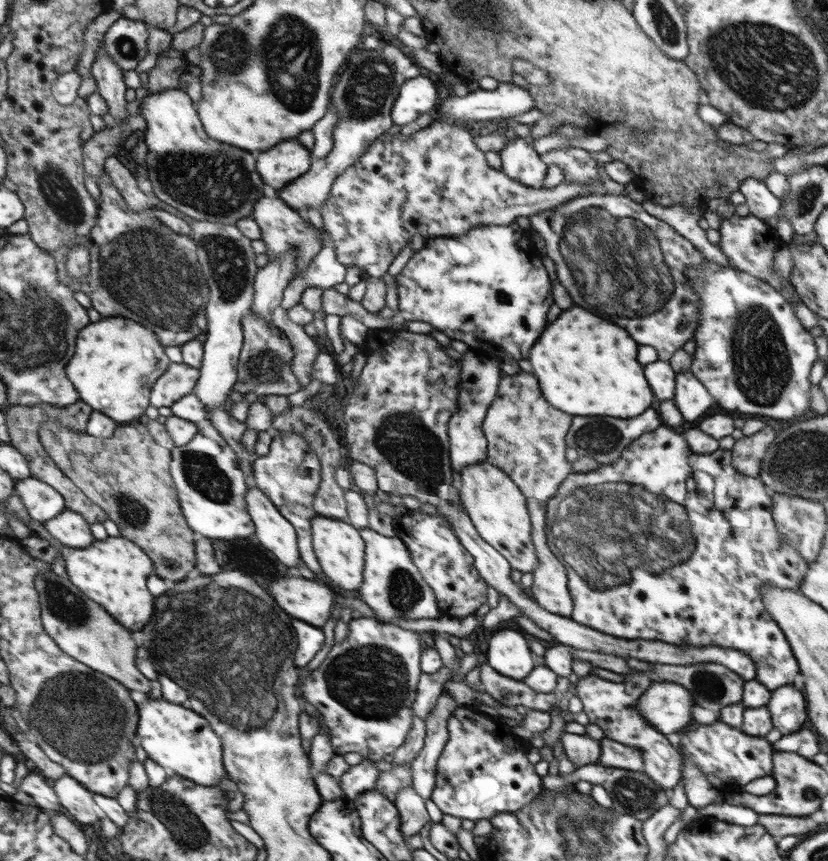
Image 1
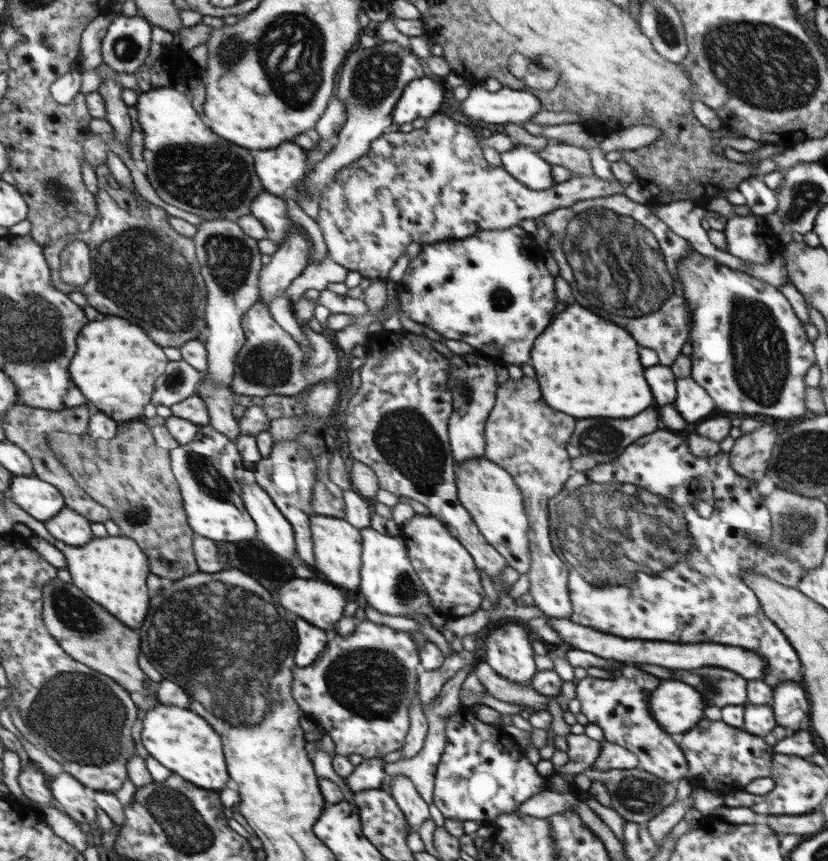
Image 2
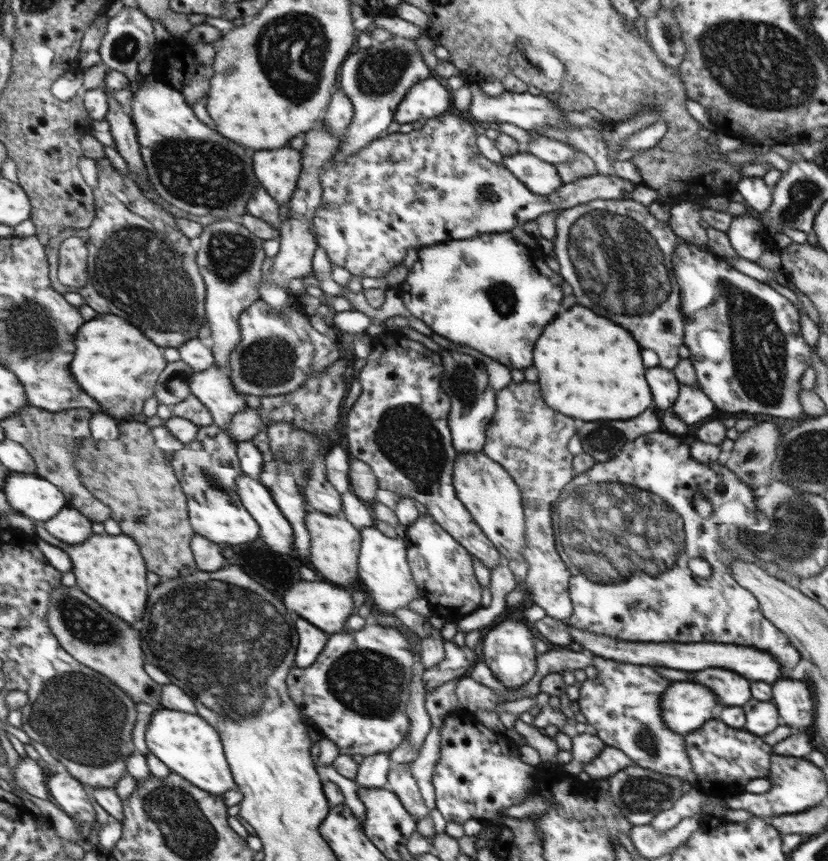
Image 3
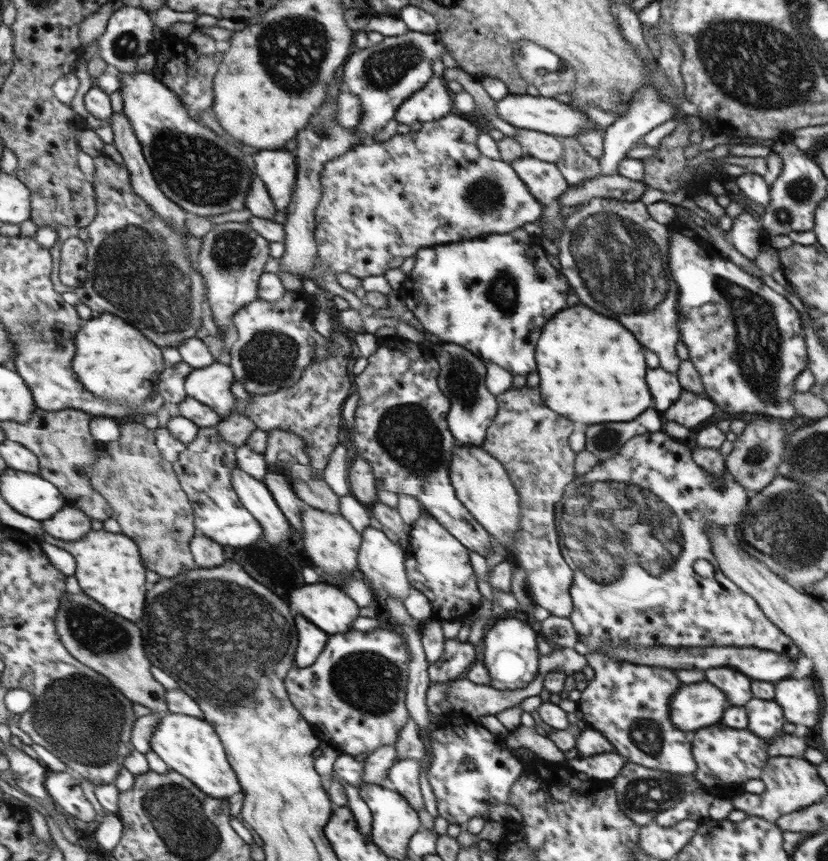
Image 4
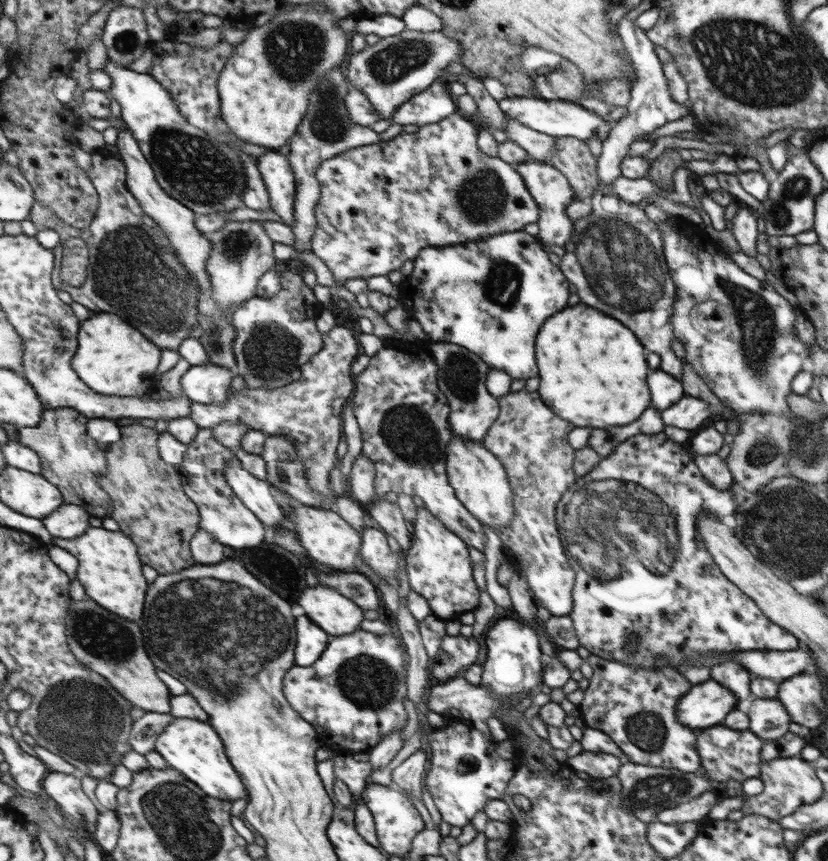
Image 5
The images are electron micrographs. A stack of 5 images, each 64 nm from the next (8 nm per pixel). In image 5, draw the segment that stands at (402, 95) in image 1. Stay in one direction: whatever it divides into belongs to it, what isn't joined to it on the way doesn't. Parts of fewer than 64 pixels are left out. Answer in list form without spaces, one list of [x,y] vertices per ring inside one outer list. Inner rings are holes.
[[[435,78],[430,84],[417,94],[414,94],[400,104],[393,112],[390,122],[395,124],[415,124],[425,126],[426,124],[438,123],[441,119],[453,115],[455,104],[445,92],[445,88],[439,82],[441,78]]]

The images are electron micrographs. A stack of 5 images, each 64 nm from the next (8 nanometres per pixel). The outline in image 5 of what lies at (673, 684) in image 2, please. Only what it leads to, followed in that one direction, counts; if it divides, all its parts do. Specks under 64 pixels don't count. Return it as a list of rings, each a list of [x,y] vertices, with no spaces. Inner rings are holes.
[[[710,678],[695,684],[677,704],[677,720],[692,729],[721,724],[724,716],[736,708],[738,700],[726,687]]]

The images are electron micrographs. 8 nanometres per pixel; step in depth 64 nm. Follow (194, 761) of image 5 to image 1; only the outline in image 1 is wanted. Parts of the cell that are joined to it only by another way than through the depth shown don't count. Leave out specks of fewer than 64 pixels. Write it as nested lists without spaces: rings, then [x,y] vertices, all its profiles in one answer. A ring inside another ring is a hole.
[[[162,697],[146,699],[145,705],[139,706],[140,721],[137,734],[141,737],[141,746],[149,756],[165,768],[171,768],[175,775],[187,777],[203,786],[220,786],[221,780],[228,776],[224,764],[224,746],[222,737],[215,732],[213,725],[202,713],[195,712],[185,705],[173,704]]]

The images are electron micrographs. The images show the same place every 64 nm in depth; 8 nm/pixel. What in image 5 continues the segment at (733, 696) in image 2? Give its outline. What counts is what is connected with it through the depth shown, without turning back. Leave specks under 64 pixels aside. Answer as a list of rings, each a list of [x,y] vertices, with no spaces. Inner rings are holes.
[[[733,659],[714,664],[710,668],[709,678],[721,686],[726,686],[738,702],[747,698],[750,693],[750,674]]]

